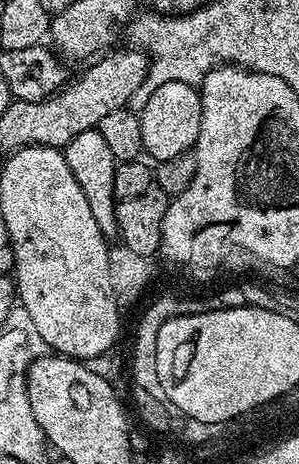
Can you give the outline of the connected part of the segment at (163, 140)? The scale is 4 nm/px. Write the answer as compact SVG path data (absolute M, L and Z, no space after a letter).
M172 77L162 83L148 105L140 112L140 133L142 150L151 160L165 161L187 154L197 144L198 135L202 132L202 96L197 86L189 87L181 83L178 77Z

